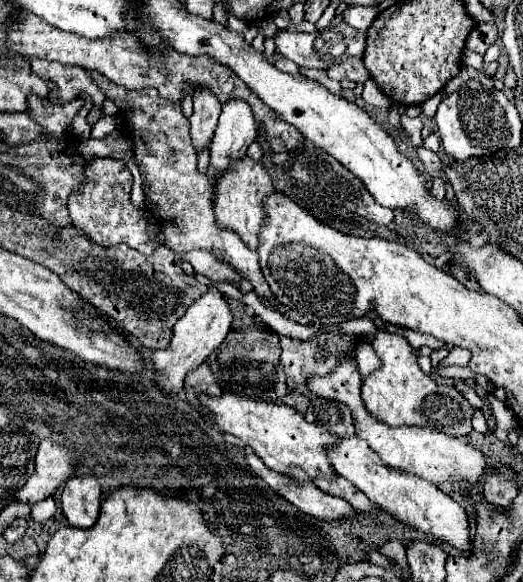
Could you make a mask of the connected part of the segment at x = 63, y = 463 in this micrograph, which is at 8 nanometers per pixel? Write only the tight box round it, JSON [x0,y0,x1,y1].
[16,438,76,504]

